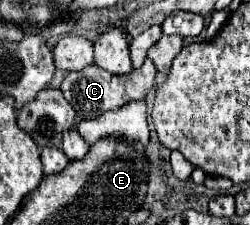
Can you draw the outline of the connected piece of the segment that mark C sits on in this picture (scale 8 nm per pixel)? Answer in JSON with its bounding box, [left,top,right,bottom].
[61,59,157,119]

